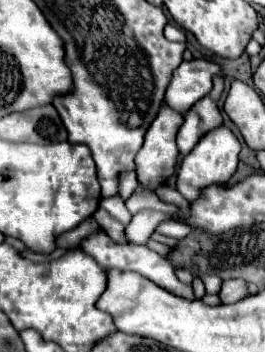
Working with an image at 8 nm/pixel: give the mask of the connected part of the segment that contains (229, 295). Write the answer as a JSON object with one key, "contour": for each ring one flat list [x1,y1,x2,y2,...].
{"contour":[[228,279,222,283,220,301,222,303,236,303,248,295,248,283,244,279]]}

